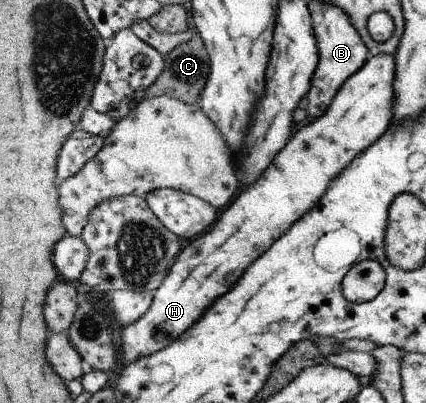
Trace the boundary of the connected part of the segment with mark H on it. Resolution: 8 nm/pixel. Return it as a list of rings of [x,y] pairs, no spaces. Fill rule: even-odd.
[[[373,55],[365,62],[365,65],[353,74],[334,97],[328,112],[324,116],[307,120],[299,125],[293,134],[292,140],[278,153],[278,162],[266,170],[266,178],[262,182],[254,182],[254,186],[248,186],[230,210],[226,209],[214,227],[202,234],[198,240],[190,242],[186,250],[182,250],[181,256],[174,263],[165,284],[153,293],[150,308],[136,322],[122,329],[121,340],[123,354],[120,363],[124,366],[133,365],[141,358],[149,357],[173,345],[176,338],[180,338],[190,326],[202,316],[202,312],[222,294],[226,294],[236,280],[242,276],[244,268],[252,264],[262,252],[266,252],[302,214],[306,214],[316,202],[329,192],[330,185],[351,163],[357,160],[372,142],[376,142],[384,130],[393,123],[394,98],[396,97],[396,59],[394,55]]]

